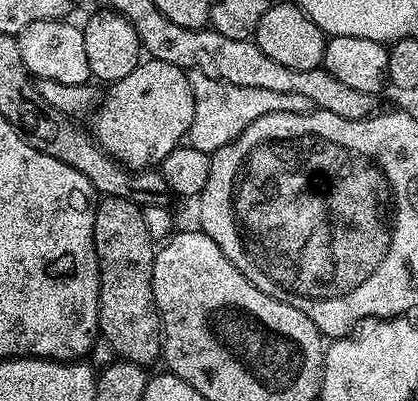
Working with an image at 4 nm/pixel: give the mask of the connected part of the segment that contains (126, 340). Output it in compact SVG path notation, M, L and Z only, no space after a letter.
M102 196L96 202L95 223L93 224L93 242L95 243L95 255L97 256L97 270L101 276L101 286L99 287L99 315L97 316L97 328L100 336L116 351L118 358L123 361L130 361L142 367L149 367L153 360L162 356L161 342L161 316L157 314L157 304L153 294L153 255L155 252L155 243L151 235L147 235L147 223L143 223L141 214L142 206L137 205L127 197L106 197Z

